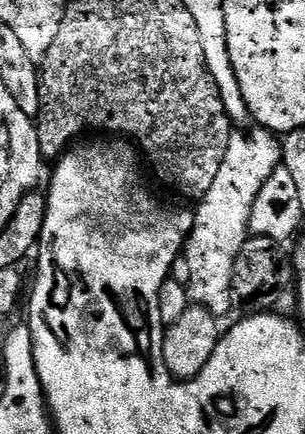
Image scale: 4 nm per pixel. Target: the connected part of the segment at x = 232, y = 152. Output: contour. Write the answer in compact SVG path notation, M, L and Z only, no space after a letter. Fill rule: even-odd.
M253 129L249 136L234 134L229 140L227 157L219 165L219 174L211 189L196 204L193 228L185 240L183 257L190 270L187 286L190 300L210 313L224 317L233 306L233 266L239 249L250 238L249 222L252 207L268 178L283 163L283 147L278 136L264 130Z

